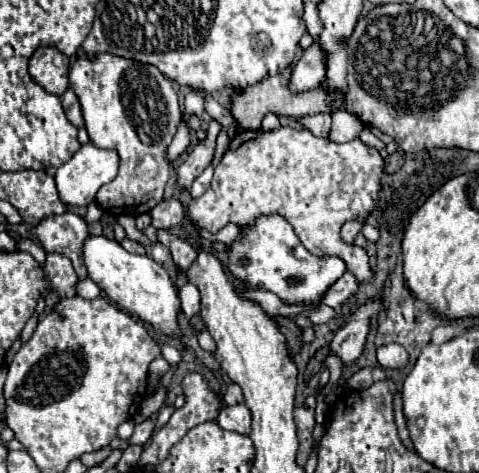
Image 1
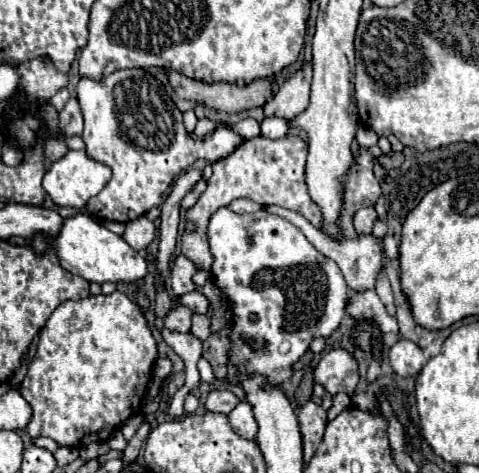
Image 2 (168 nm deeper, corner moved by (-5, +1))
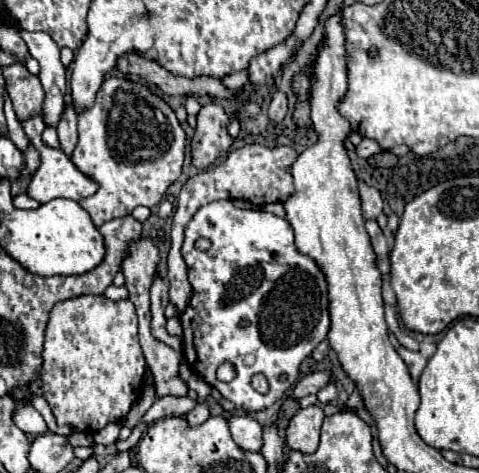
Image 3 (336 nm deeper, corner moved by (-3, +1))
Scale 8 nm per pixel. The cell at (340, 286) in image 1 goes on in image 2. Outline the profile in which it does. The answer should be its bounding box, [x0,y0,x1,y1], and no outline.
[268,207,382,293]

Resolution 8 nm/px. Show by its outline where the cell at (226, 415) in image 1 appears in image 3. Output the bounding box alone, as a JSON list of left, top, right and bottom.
[228,413,262,451]

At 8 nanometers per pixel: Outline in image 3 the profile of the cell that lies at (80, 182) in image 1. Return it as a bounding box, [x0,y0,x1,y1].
[28,147,98,203]

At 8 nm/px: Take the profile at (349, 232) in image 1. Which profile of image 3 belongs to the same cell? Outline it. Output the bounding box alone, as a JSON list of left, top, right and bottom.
[358,181,382,219]

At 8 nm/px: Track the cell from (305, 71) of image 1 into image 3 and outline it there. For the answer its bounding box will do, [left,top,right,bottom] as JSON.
[268,91,288,123]

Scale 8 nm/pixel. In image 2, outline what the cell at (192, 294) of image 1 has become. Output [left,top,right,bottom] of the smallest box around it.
[166,307,192,333]

